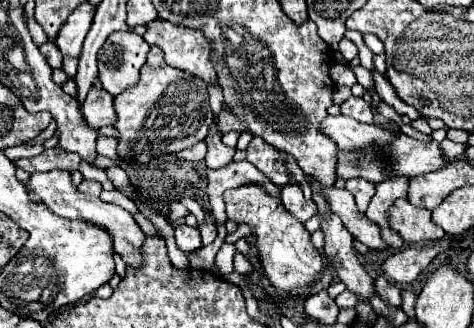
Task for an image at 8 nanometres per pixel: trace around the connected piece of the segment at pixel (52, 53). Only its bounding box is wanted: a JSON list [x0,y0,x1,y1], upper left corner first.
[40,41,62,69]

